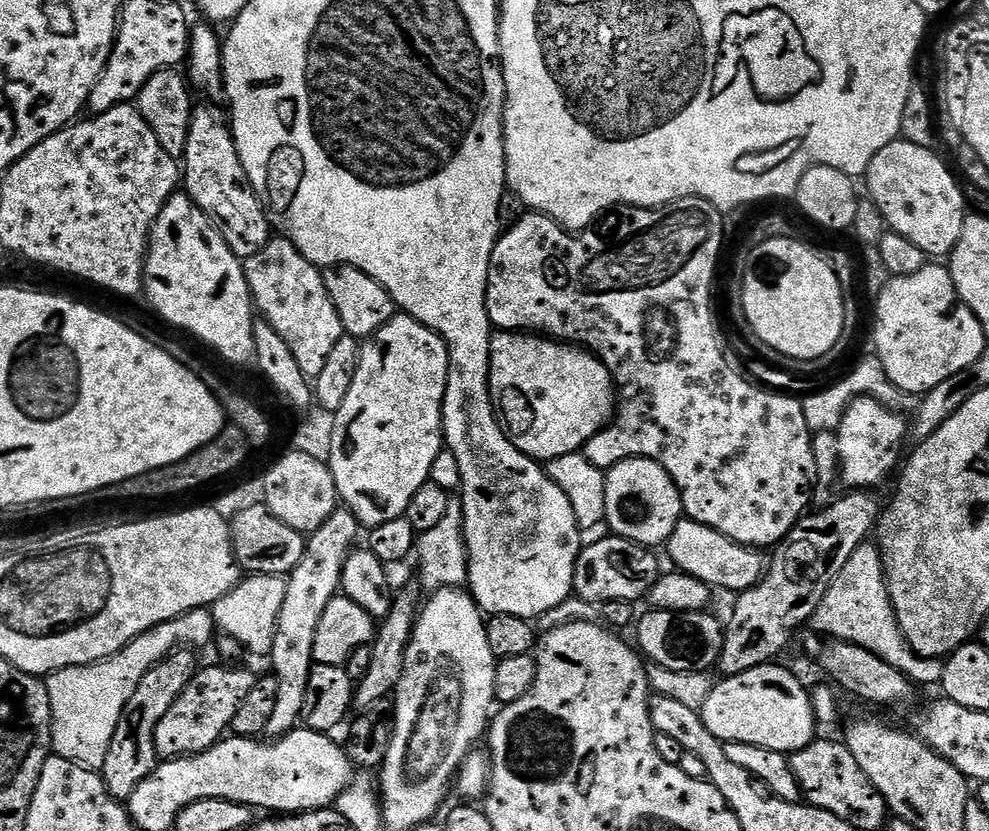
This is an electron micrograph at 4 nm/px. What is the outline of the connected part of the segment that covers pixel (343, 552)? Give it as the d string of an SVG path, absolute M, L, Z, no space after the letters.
M338 510L326 518L320 529L307 537L302 562L298 562L296 569L286 577L286 598L282 601L282 611L278 613L278 626L270 653L270 672L278 682L278 699L268 723L269 737L285 736L301 723L300 711L314 663L314 634L318 634L318 622L322 622L326 606L330 606L332 599L341 591L342 566L357 543L356 532L358 525L354 514Z

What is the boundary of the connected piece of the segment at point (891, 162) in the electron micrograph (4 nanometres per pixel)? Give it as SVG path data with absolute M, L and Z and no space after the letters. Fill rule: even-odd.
M897 138L874 154L866 173L866 196L876 203L885 225L914 242L928 258L944 258L952 253L958 238L962 238L966 219L961 181L952 177L951 170L936 154L931 148L914 146L914 142Z

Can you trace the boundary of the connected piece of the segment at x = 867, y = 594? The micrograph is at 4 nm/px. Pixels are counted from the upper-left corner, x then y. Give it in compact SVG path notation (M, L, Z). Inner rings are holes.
M870 543L858 545L849 561L838 571L821 604L813 613L810 624L817 628L813 629L821 637L845 640L870 650L870 654L882 658L882 662L890 662L890 666L907 676L913 685L939 685L944 673L944 660L927 660L906 642L888 593L880 549L875 543Z

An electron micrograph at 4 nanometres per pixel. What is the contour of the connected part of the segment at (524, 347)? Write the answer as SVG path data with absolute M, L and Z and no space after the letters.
M500 330L493 335L488 389L496 418L510 442L522 454L537 462L547 462L562 458L562 454L581 451L590 438L608 427L618 403L618 393L608 367L591 351L524 330Z

